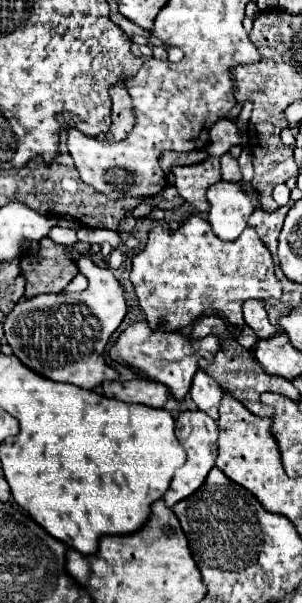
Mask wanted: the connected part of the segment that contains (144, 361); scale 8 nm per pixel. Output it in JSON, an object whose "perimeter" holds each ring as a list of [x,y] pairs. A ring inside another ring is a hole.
{"perimeter":[[[138,321],[138,323],[128,325],[120,333],[118,341],[110,347],[108,355],[112,361],[130,365],[132,369],[138,369],[140,373],[144,373],[148,379],[166,385],[176,401],[184,401],[184,397],[192,385],[192,377],[198,371],[198,359],[203,357],[212,363],[219,349],[219,339],[213,335],[201,339],[200,343],[200,341],[192,341],[190,337],[184,337],[180,333],[170,333],[170,331],[162,331],[162,329],[154,331],[148,327],[146,321]]]}

